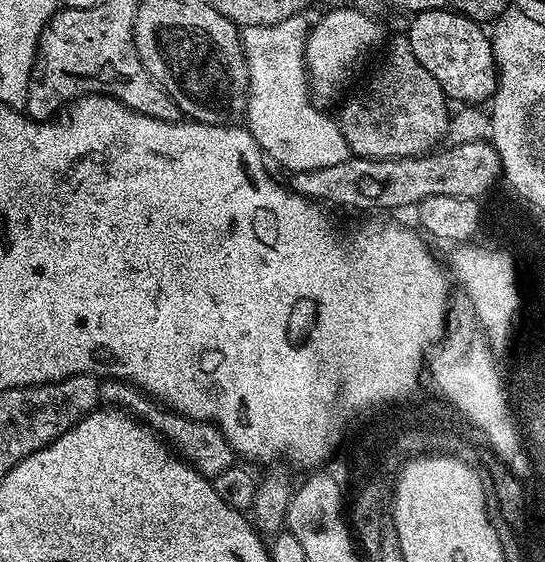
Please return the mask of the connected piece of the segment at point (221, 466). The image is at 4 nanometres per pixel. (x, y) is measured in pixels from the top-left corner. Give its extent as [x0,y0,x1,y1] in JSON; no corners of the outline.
[98,379,236,479]

